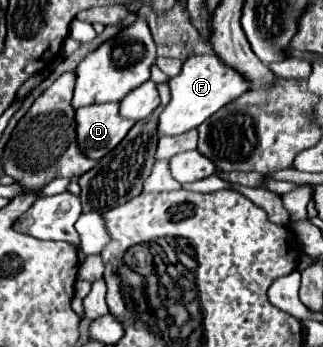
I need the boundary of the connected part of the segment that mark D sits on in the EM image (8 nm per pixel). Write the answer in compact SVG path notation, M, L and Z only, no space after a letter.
M90 105L76 111L76 143L78 149L100 161L108 155L132 129L134 121L118 117L118 105Z

